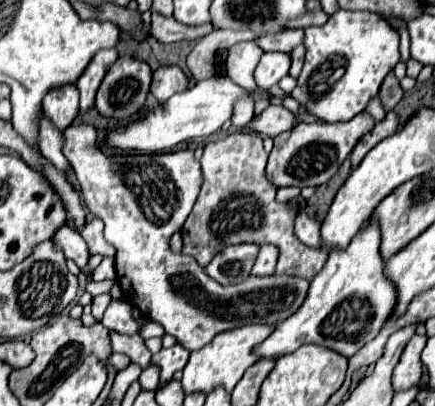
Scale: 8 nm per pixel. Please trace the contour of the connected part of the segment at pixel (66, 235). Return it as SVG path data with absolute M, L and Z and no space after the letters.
M65 223L65 225L61 225L61 229L57 229L57 235L53 235L53 241L63 249L67 259L73 259L81 267L81 271L89 273L89 269L87 269L87 259L89 259L87 243L83 241L83 237L79 235L77 229L73 229Z

